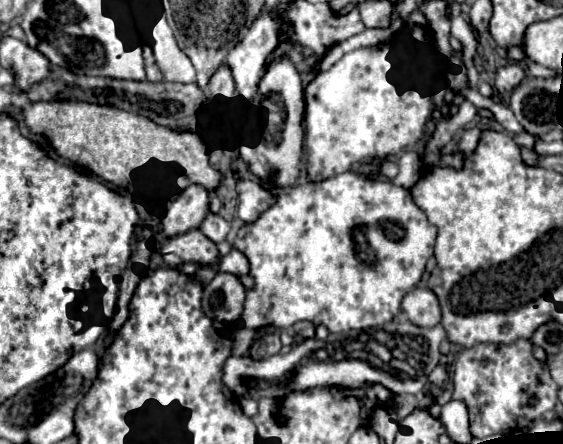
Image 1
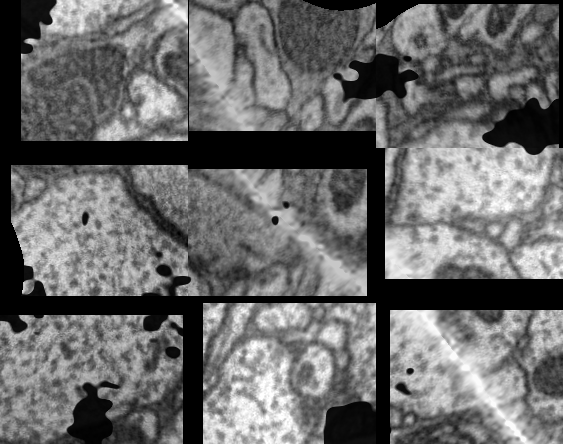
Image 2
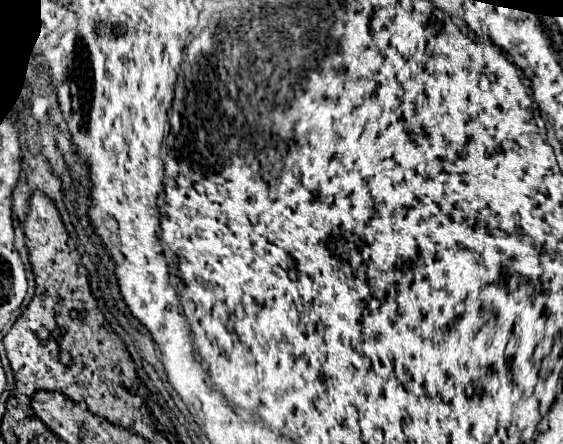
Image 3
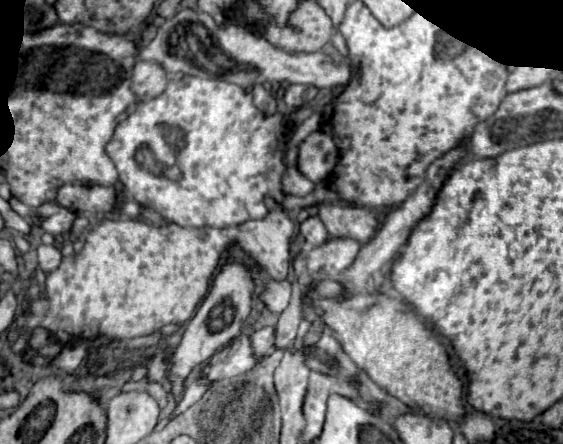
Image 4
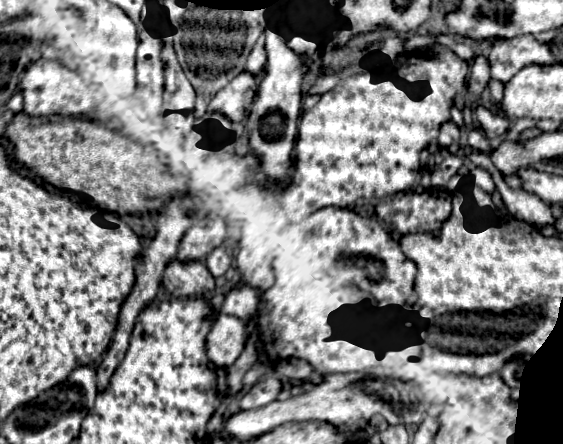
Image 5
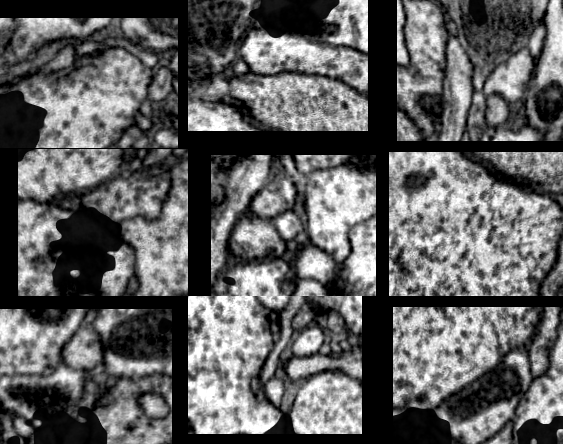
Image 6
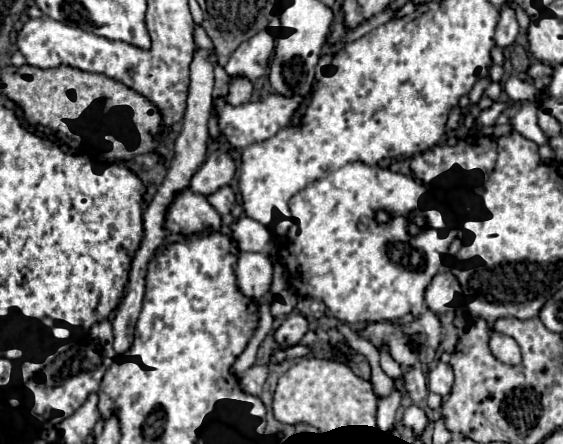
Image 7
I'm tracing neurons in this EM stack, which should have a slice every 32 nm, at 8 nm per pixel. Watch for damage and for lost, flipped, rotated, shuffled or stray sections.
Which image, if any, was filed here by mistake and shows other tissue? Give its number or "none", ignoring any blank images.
3

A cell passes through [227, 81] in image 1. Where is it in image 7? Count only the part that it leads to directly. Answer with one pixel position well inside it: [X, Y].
[241, 88]

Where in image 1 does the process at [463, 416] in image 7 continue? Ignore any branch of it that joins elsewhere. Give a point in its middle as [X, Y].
[505, 387]

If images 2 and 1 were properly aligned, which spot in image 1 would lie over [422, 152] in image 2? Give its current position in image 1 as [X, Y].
[318, 104]

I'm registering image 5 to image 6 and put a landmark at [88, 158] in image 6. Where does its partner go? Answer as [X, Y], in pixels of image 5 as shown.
[388, 169]

